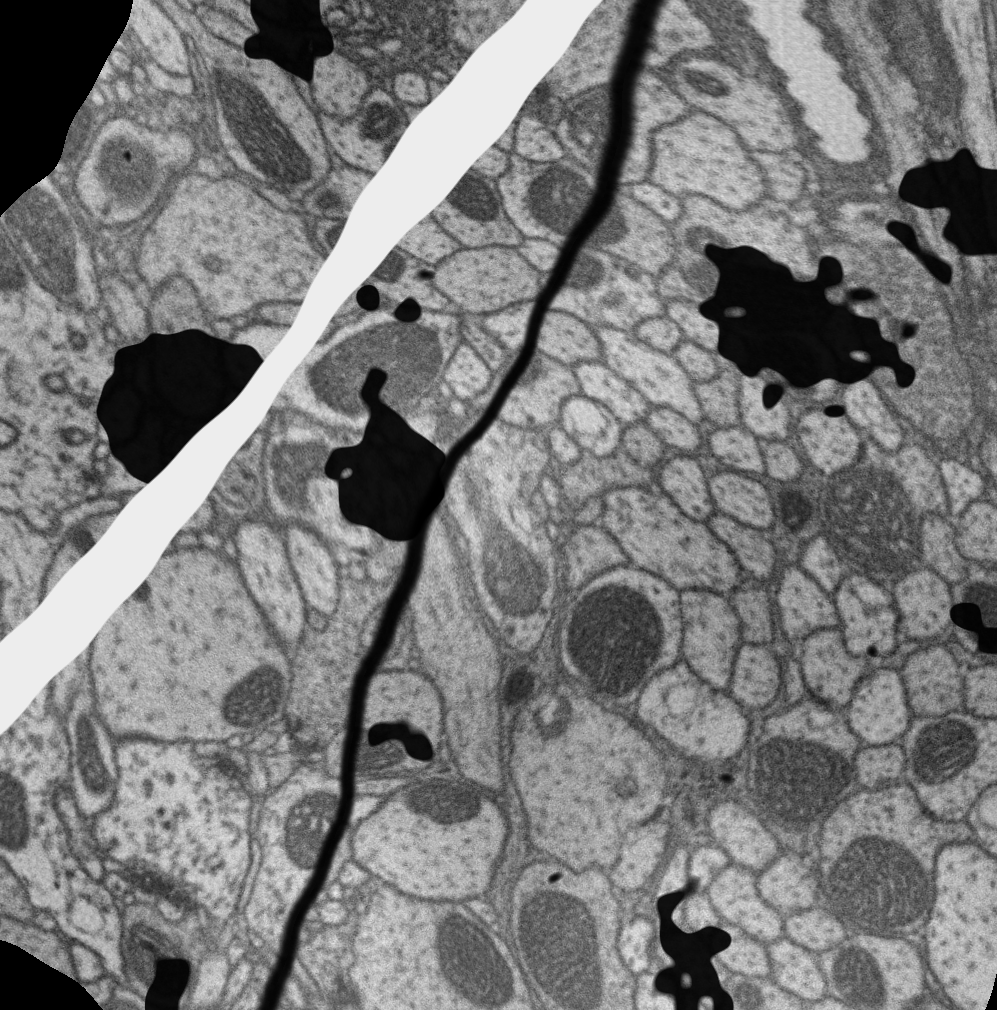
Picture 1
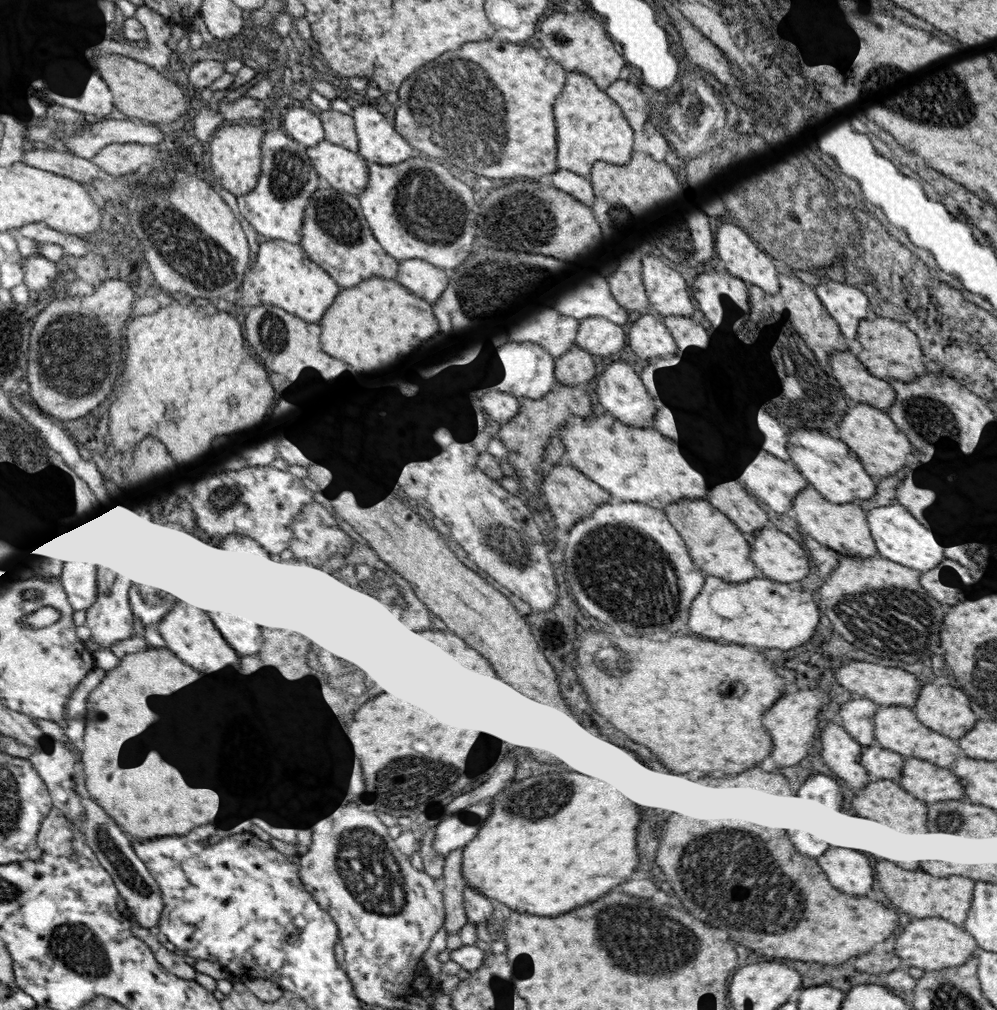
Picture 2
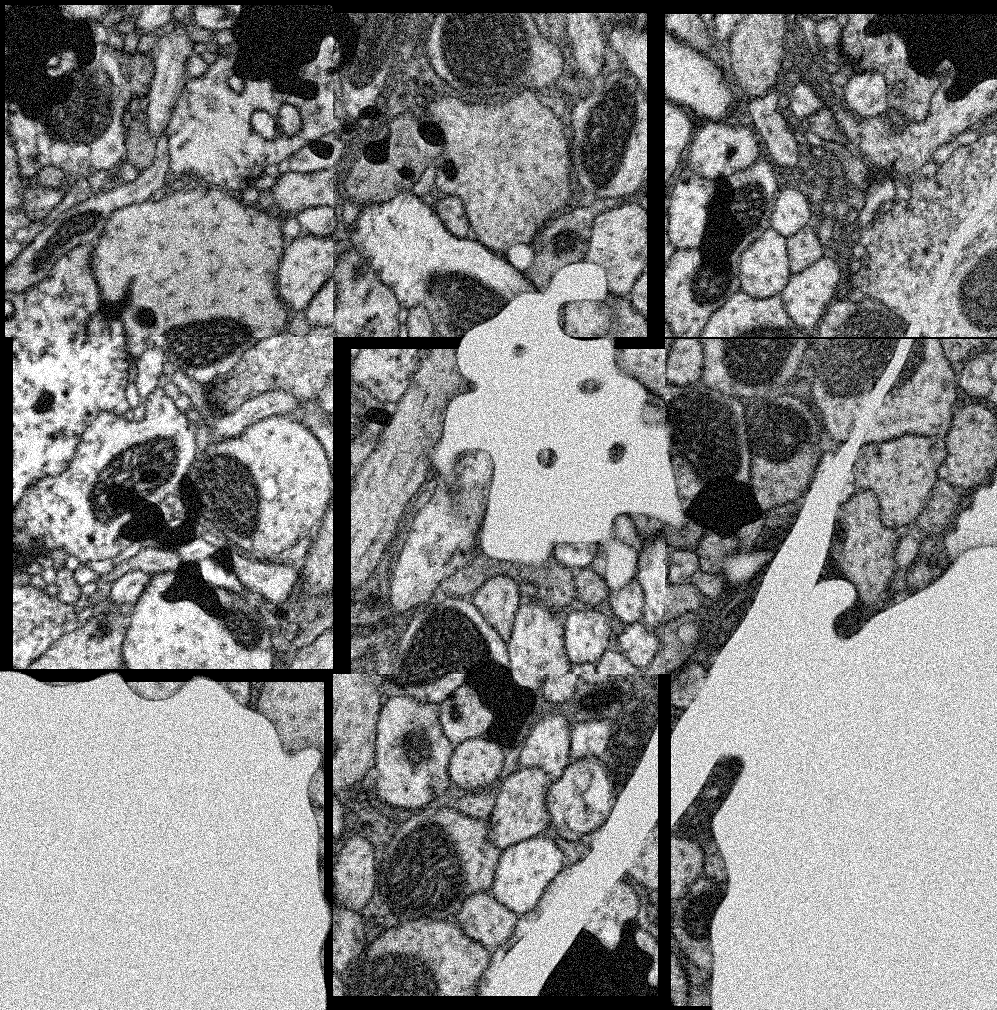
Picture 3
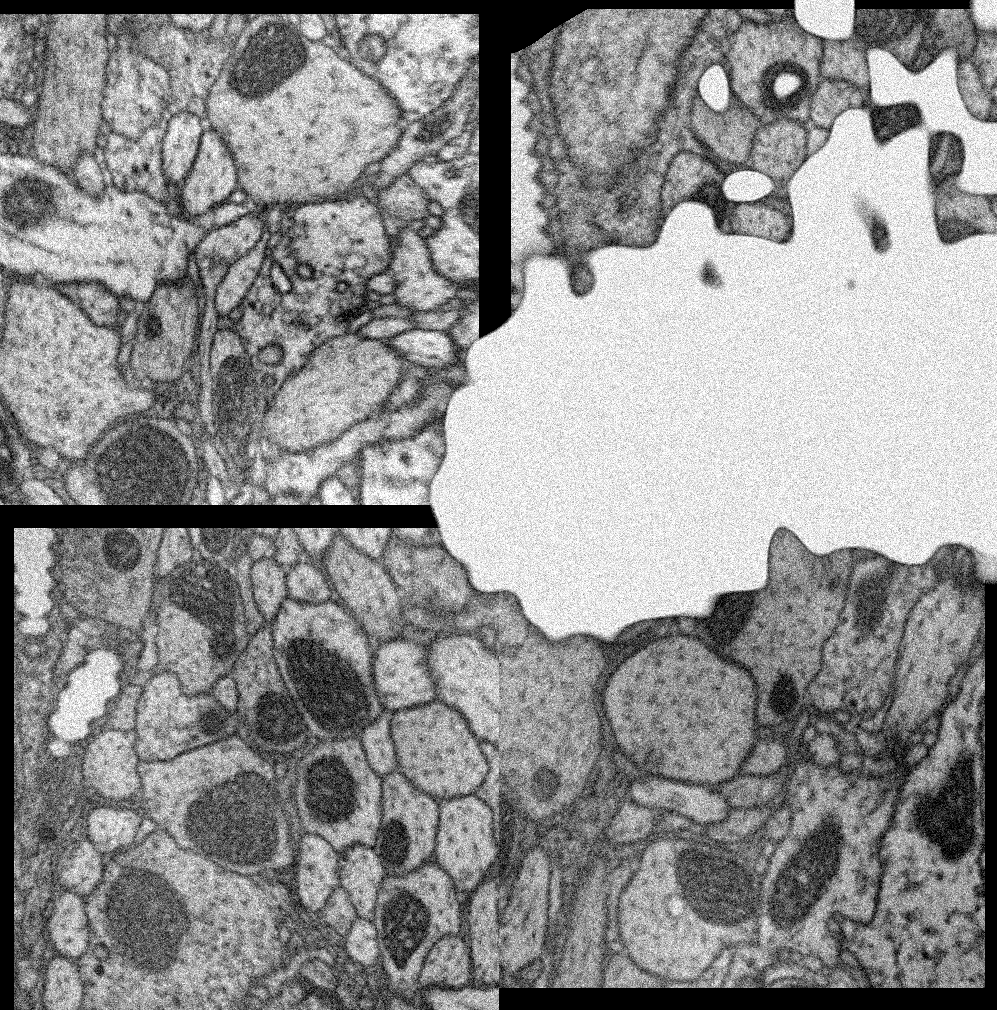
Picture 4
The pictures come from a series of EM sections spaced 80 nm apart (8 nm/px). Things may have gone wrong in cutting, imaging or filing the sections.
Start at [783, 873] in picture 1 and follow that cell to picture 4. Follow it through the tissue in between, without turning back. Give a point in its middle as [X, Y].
[954, 32]

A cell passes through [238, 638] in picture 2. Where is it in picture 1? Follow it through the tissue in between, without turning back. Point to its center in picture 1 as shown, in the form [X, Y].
[314, 565]

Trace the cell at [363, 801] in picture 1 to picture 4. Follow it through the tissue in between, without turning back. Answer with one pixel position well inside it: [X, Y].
[698, 802]

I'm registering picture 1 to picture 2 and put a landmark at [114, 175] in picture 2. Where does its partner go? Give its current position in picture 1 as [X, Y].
[212, 40]

